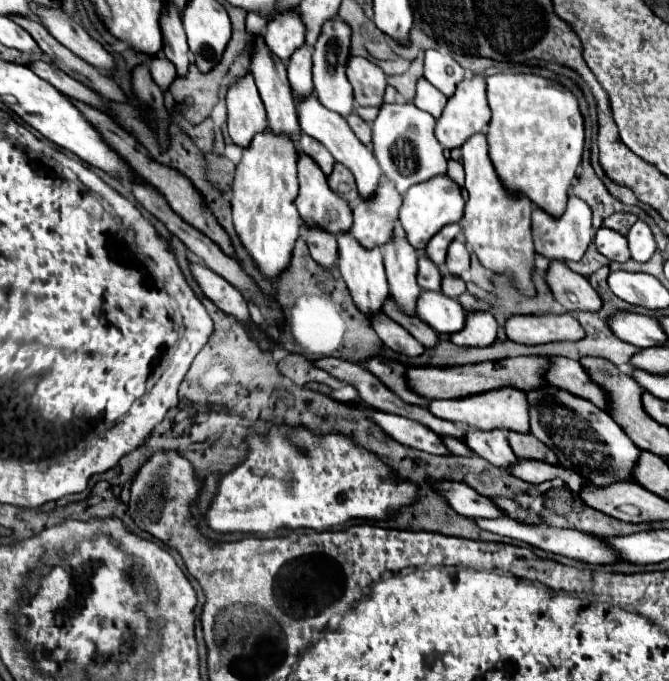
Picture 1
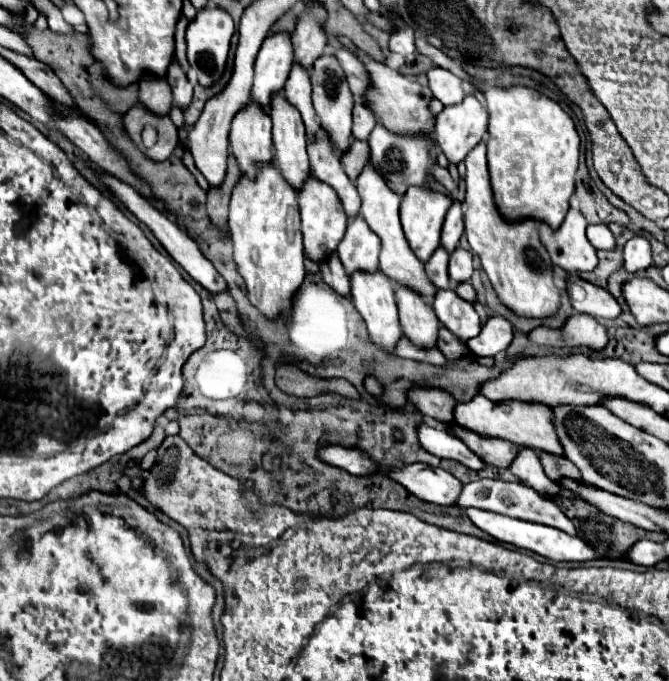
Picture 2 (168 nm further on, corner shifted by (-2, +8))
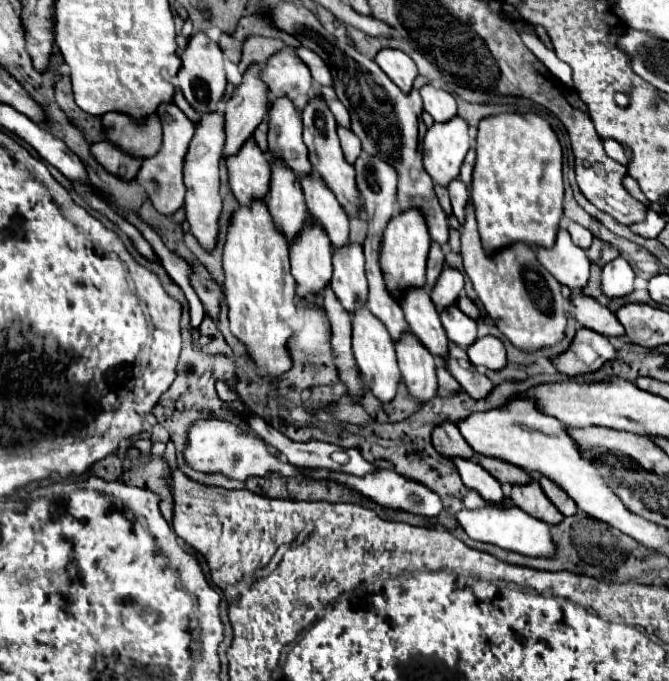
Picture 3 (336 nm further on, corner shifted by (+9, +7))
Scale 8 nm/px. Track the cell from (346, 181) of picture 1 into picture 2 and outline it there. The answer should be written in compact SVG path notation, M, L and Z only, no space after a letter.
M354 141L350 151L344 153L344 157L340 157L342 167L346 171L346 175L350 177L350 181L356 181L356 177L360 175L360 171L364 169L364 165L368 163L368 145L366 141Z

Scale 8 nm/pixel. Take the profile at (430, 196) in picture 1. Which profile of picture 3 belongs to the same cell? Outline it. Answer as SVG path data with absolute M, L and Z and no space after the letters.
M405 210L391 218L381 246L381 272L385 278L385 288L393 294L393 298L401 298L409 288L425 288L425 264L429 252L429 230L425 226L423 214L413 210Z

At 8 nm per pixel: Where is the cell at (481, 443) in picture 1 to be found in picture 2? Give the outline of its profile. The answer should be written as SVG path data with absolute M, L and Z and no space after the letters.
M520 449L520 453L516 453L516 461L512 461L510 473L514 473L524 485L536 489L542 495L556 495L560 491L558 483L546 477L534 449Z

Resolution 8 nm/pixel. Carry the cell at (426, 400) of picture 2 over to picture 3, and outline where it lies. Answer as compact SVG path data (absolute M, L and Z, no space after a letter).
M449 422L435 428L433 446L445 458L465 458L465 460L475 458L473 450L469 450L469 444L465 442L465 438L461 438L461 432L457 430L457 426L453 426Z

